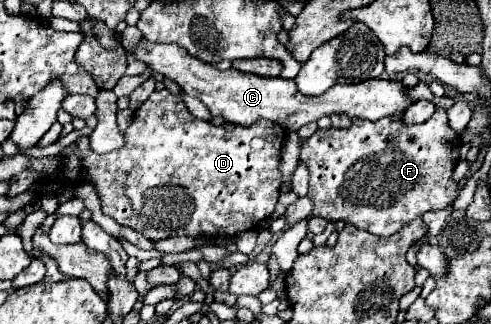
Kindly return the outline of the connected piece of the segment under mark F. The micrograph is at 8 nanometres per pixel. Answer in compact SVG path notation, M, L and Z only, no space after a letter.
M436 109L434 115L426 123L420 123L420 125L402 125L402 117L384 117L384 119L376 121L376 123L370 123L370 121L352 121L352 125L348 129L336 129L336 127L318 129L312 137L308 137L308 139L302 141L302 151L300 151L300 159L308 165L308 173L310 173L310 191L308 191L308 197L314 203L314 209L312 209L310 217L322 217L326 221L344 221L344 223L350 223L350 225L354 225L358 229L364 229L364 231L372 233L372 235L390 237L390 235L398 233L398 229L402 229L414 217L420 217L426 211L444 209L446 205L450 205L458 197L458 183L452 181L452 171L454 171L456 163L458 163L458 151L460 151L460 135L454 129L450 129L444 109Z

